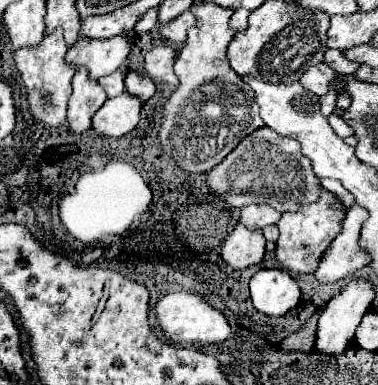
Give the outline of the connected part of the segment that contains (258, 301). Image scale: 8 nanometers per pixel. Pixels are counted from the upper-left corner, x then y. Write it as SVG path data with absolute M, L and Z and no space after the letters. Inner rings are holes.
M263 268L251 280L253 306L269 316L283 316L301 300L301 290L295 278L279 268Z

